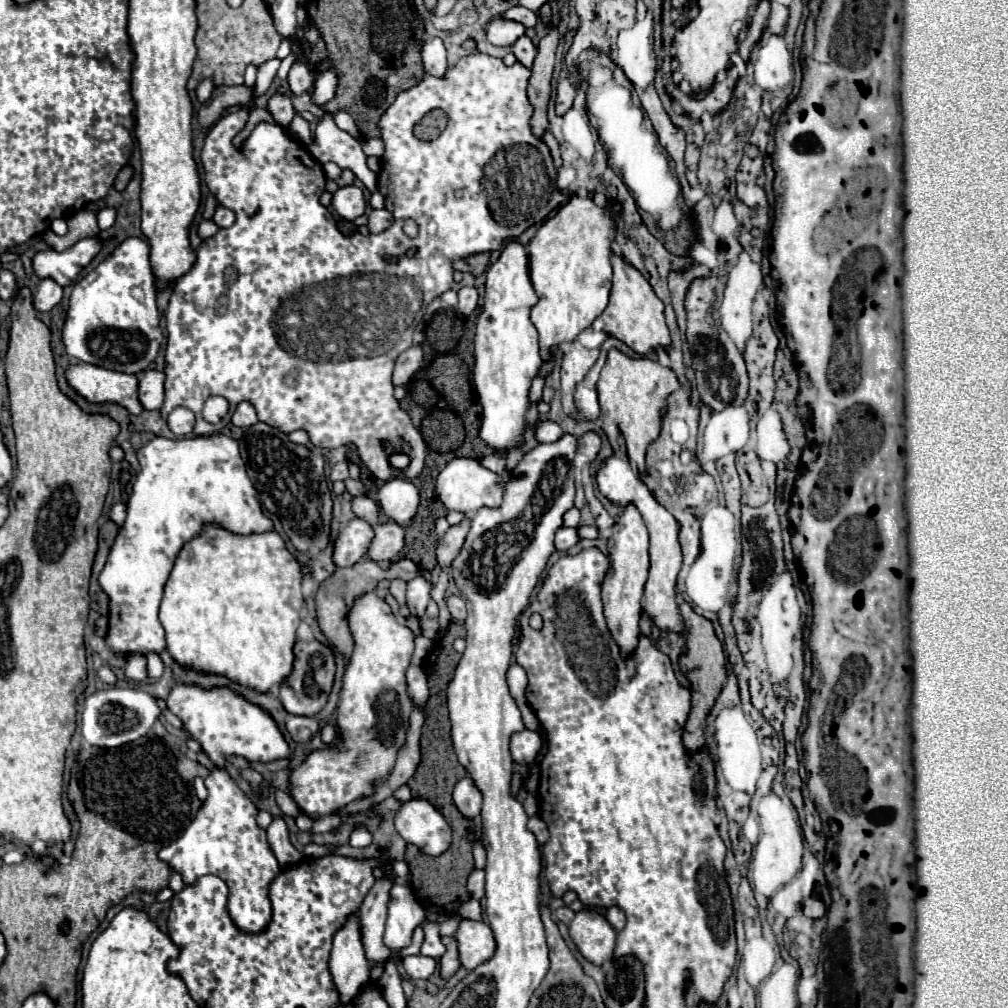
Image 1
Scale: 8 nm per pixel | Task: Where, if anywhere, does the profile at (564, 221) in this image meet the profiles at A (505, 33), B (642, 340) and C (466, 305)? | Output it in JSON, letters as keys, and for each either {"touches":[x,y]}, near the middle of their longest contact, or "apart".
{"A":"apart","B":{"touches":[609,291]},"C":"apart"}

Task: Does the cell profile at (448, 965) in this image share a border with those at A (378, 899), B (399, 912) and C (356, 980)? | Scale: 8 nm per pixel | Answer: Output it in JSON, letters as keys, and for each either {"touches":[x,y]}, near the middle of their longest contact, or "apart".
{"A":"apart","B":"apart","C":"apart"}

